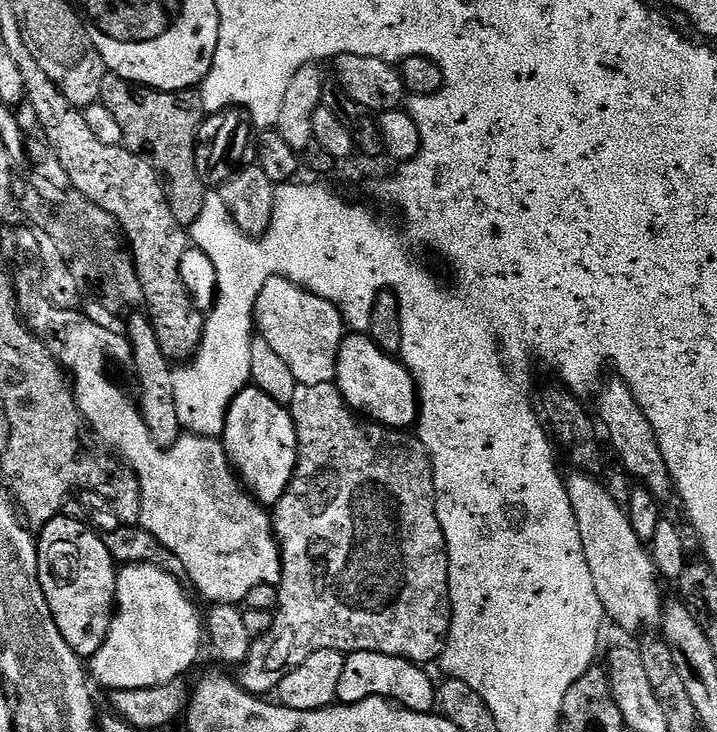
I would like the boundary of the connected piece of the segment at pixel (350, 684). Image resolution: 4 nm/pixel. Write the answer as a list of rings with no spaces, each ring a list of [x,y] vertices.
[[[349,652],[344,657],[342,678],[338,678],[336,700],[342,704],[357,704],[371,696],[391,697],[391,692],[405,692],[416,696],[414,707],[417,712],[432,712],[438,704],[438,688],[427,676],[425,669],[400,656],[378,654],[377,652]]]

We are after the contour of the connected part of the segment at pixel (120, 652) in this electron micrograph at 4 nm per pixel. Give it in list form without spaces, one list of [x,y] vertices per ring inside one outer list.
[[[130,564],[116,573],[116,611],[112,625],[106,634],[106,642],[90,658],[90,676],[97,685],[112,692],[118,690],[142,690],[150,686],[162,686],[181,679],[196,664],[200,656],[202,616],[196,613],[190,597],[184,593],[185,585],[149,564]]]

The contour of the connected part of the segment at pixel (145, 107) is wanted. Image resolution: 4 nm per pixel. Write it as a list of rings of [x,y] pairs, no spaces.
[[[106,74],[102,78],[99,103],[114,114],[122,126],[123,147],[143,156],[160,173],[166,185],[168,205],[179,224],[190,226],[202,214],[206,189],[198,178],[196,135],[206,119],[199,91],[159,92],[142,84],[132,84],[120,76]]]

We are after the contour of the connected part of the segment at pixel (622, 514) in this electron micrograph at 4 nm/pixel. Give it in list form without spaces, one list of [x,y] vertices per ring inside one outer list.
[[[573,475],[566,480],[570,506],[582,538],[584,567],[590,570],[590,578],[594,578],[594,590],[602,602],[605,617],[628,632],[636,632],[647,624],[659,625],[662,620],[662,580],[651,551],[646,550],[645,541],[634,534],[627,511],[610,496],[595,475]]]

